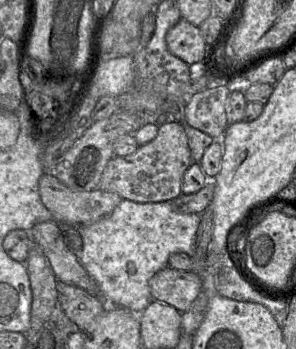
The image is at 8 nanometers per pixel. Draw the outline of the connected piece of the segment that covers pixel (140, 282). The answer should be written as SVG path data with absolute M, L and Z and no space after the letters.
M122 199L115 209L101 220L91 225L76 227L83 242L78 259L97 282L107 303L139 315L153 300L149 279L169 266L170 255L195 255L196 234L200 222L201 214L176 212L175 199L154 203Z

